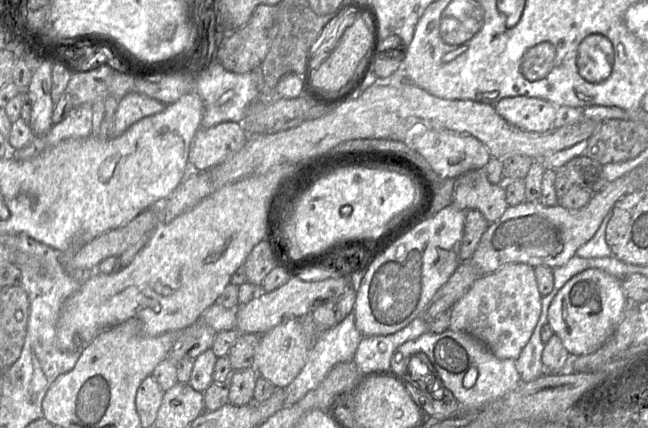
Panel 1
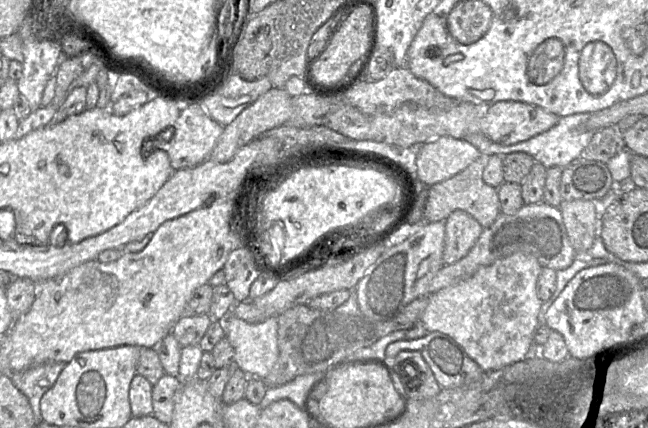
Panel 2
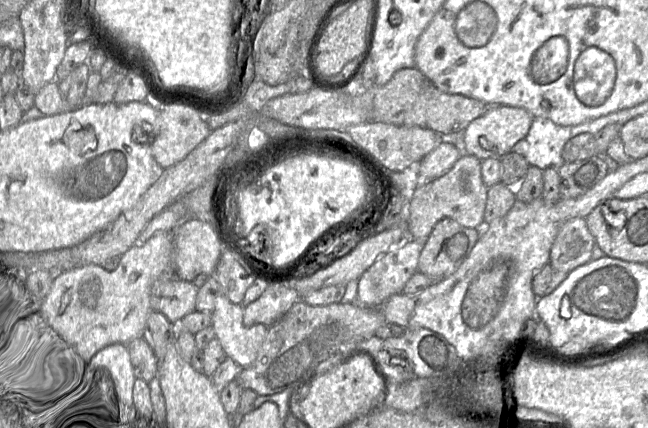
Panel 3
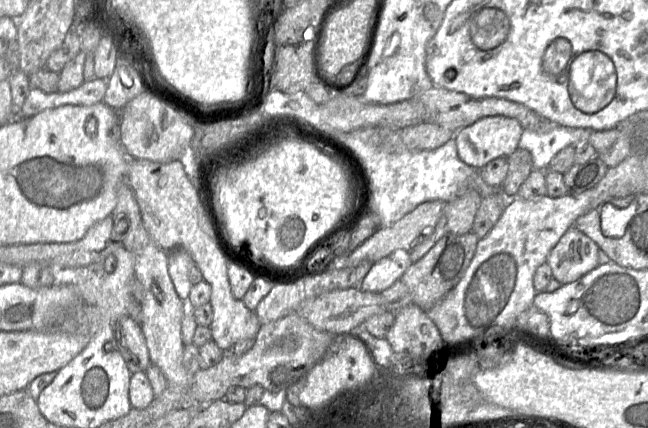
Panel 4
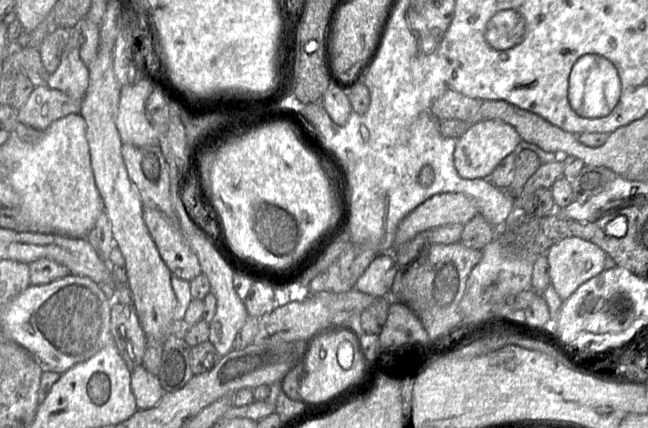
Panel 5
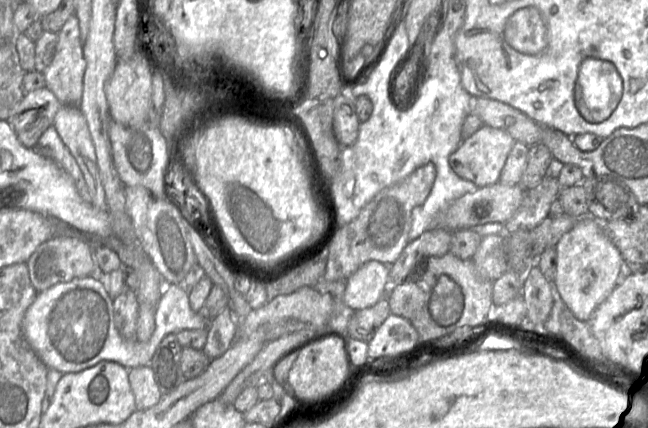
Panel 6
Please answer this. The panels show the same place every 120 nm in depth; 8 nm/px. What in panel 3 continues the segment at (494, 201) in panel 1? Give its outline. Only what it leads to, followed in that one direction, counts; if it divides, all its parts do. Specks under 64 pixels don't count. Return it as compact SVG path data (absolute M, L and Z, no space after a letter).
M462 154L453 167L443 176L421 183L414 191L409 204L409 238L426 243L435 225L443 218L451 218L468 228L484 227L484 210L488 187L481 175L482 160L469 154Z

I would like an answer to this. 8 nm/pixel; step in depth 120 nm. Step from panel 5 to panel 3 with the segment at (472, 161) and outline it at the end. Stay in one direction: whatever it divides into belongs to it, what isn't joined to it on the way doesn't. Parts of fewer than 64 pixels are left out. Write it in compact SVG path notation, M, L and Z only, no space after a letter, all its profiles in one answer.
M490 106L486 113L465 128L462 138L463 154L473 155L480 160L502 158L528 134L533 118L527 110L520 107Z

